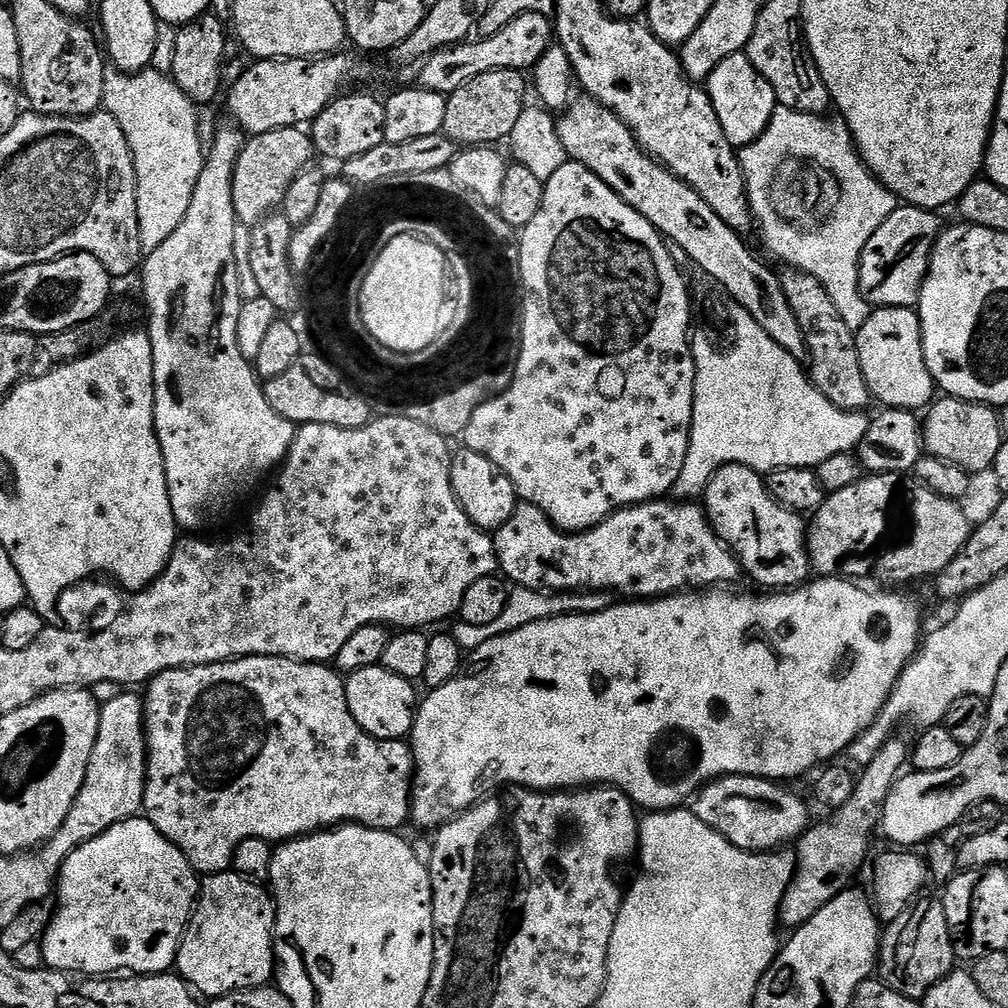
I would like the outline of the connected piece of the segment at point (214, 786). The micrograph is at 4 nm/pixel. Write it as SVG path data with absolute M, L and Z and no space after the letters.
M244 656L221 664L197 668L166 670L148 681L143 693L144 735L148 737L148 781L144 787L143 815L195 868L197 873L211 874L231 869L234 850L246 838L262 838L269 842L287 842L298 836L335 828L342 824L362 824L383 832L396 832L412 815L412 778L416 763L407 739L379 740L364 732L346 702L345 677L324 662L291 660L285 656Z

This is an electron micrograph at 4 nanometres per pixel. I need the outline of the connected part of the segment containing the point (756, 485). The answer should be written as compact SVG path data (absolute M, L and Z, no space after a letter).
M723 464L710 478L702 497L704 513L712 528L716 531L716 537L739 560L741 569L748 572L761 584L764 590L787 590L799 588L810 576L808 563L808 541L806 539L806 520L799 512L792 512L784 508L768 493L765 477L753 468L747 468L741 464Z

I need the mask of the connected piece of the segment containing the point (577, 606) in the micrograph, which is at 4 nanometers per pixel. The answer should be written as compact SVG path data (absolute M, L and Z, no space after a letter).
M513 587L508 594L506 610L494 618L494 622L486 622L483 626L470 626L469 624L457 623L456 629L451 629L450 635L458 642L458 646L465 653L470 654L478 650L490 638L498 638L502 634L510 634L522 626L530 626L530 622L542 622L559 616L589 616L598 614L602 610L611 608L614 603L613 597L606 592L590 592L581 590L579 592L549 592L538 588Z

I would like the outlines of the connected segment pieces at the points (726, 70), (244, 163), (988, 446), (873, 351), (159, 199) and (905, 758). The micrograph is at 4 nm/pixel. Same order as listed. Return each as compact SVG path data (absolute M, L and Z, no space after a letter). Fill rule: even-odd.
M744 52L726 58L719 64L706 81L706 91L714 106L714 114L718 114L718 122L722 122L722 134L726 134L726 142L739 150L754 142L770 126L770 118L777 108L774 86L758 74L758 70L750 62Z
M303 127L270 130L245 139L232 179L237 221L241 225L255 226L273 215L283 205L290 184L313 163L312 156L316 155L312 137Z
M950 395L940 399L927 409L928 417L922 420L922 444L927 455L958 466L970 474L987 473L1006 440L1005 433L1000 430L997 409L986 404L974 404L971 400L958 400Z
M916 308L873 310L856 332L856 349L868 388L884 408L924 410L933 403L934 381L922 350L920 314Z
M115 66L104 70L103 111L109 112L122 126L136 167L136 201L140 246L145 253L153 252L186 218L198 174L202 174L205 145L200 145L200 120L193 104L171 75L151 66L141 72L121 72Z
M894 734L874 754L874 762L863 765L856 781L854 798L846 802L846 806L835 809L829 820L821 824L813 823L808 831L795 841L794 855L796 858L796 873L791 886L780 903L779 923L795 930L802 927L826 902L838 898L838 894L849 891L853 887L852 879L860 872L860 867L869 859L868 839L878 828L880 810L890 794L893 784L905 771L910 760L910 744L904 741L900 734ZM905 764L905 768L904 768ZM868 856L868 857L867 857Z

